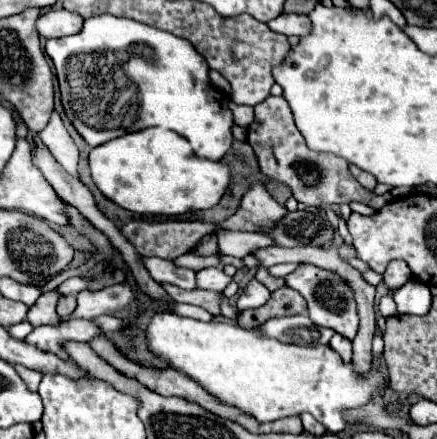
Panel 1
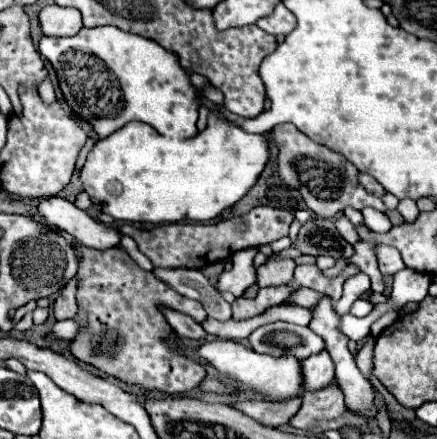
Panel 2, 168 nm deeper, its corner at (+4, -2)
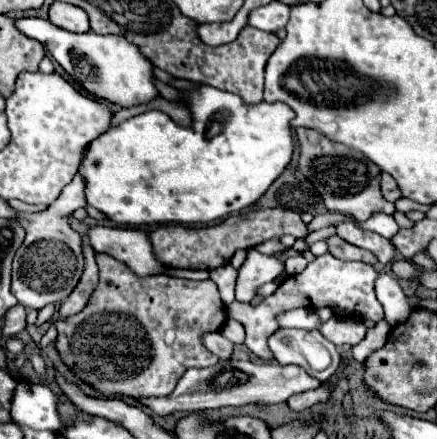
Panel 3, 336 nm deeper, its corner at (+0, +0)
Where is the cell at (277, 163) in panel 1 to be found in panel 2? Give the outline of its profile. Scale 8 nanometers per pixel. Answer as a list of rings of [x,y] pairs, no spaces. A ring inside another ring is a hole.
[[[280,124],[270,130],[270,136],[276,142],[278,148],[278,174],[280,180],[288,186],[292,186],[296,192],[300,192],[306,206],[320,218],[334,218],[338,212],[342,212],[346,206],[352,206],[356,210],[362,210],[366,206],[376,208],[380,212],[386,212],[386,206],[380,198],[368,194],[358,184],[358,170],[352,162],[348,162],[344,156],[328,150],[326,146],[320,146],[312,142],[306,134],[302,134],[292,124]]]

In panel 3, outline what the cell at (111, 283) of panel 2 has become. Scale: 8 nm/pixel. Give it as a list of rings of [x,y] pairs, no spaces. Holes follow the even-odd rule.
[[[96,254],[96,262],[100,268],[100,284],[92,292],[86,308],[74,316],[58,318],[54,322],[58,336],[56,336],[56,350],[62,362],[86,384],[102,394],[122,394],[122,396],[168,396],[176,386],[176,380],[188,368],[206,368],[218,362],[204,344],[202,336],[208,332],[218,332],[226,322],[226,308],[220,298],[218,286],[212,280],[196,282],[196,280],[182,280],[172,276],[150,276],[138,278],[134,272],[114,260],[108,254]]]

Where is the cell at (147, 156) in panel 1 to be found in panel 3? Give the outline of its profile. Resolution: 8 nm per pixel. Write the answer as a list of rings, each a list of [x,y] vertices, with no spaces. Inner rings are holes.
[[[212,86],[184,90],[182,98],[190,98],[192,126],[178,126],[168,114],[148,110],[120,122],[88,146],[86,158],[78,170],[86,184],[86,202],[106,214],[108,220],[120,226],[166,222],[208,224],[258,202],[290,164],[294,154],[294,138],[290,130],[294,110],[288,108],[288,104],[268,104],[264,100],[260,104],[244,104],[240,96]]]

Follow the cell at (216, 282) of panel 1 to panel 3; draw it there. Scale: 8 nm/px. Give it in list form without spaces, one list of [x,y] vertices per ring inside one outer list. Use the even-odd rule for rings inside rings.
[[[254,248],[248,250],[248,260],[242,264],[236,284],[236,300],[250,302],[256,296],[256,288],[282,276],[286,276],[286,268],[280,258],[264,256]]]

